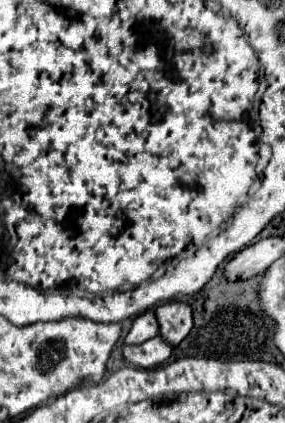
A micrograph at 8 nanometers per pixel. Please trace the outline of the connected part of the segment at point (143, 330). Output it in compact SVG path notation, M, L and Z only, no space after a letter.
M143 312L133 320L133 326L125 338L125 344L143 344L149 338L159 336L159 322L155 320L155 312Z

